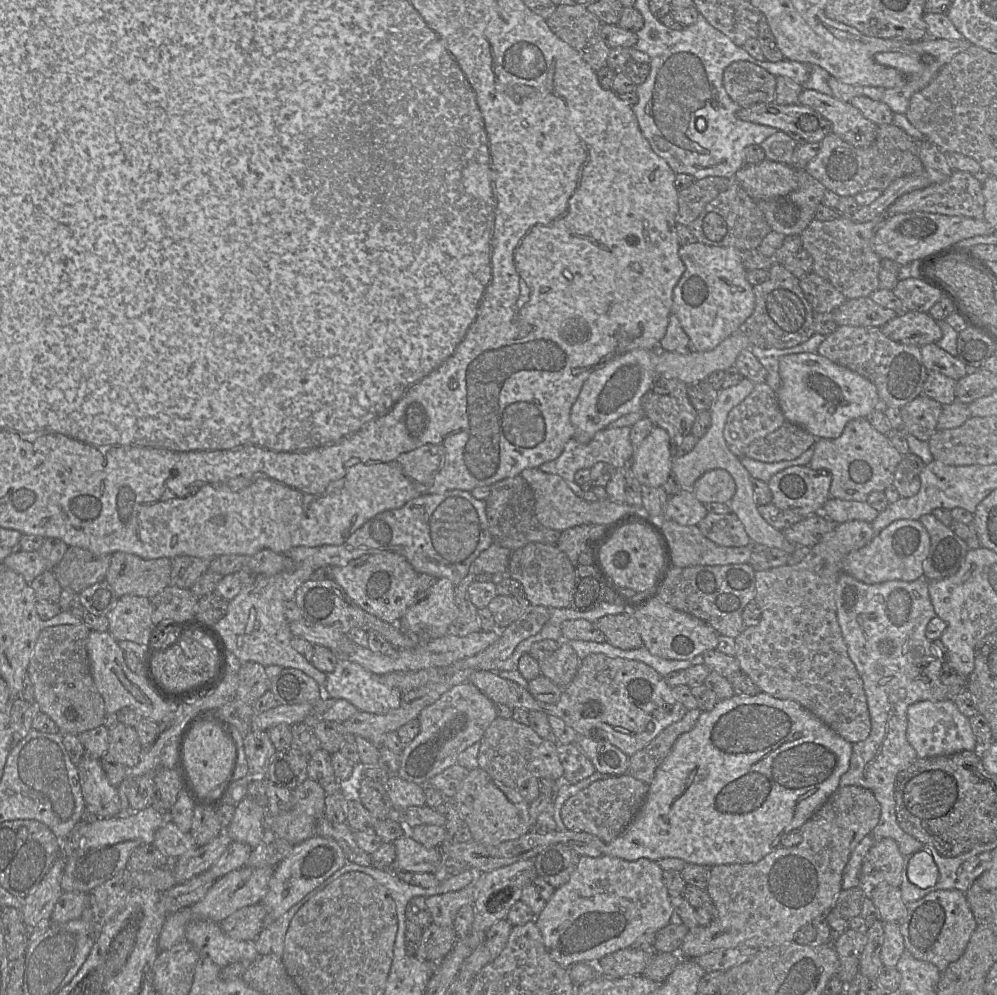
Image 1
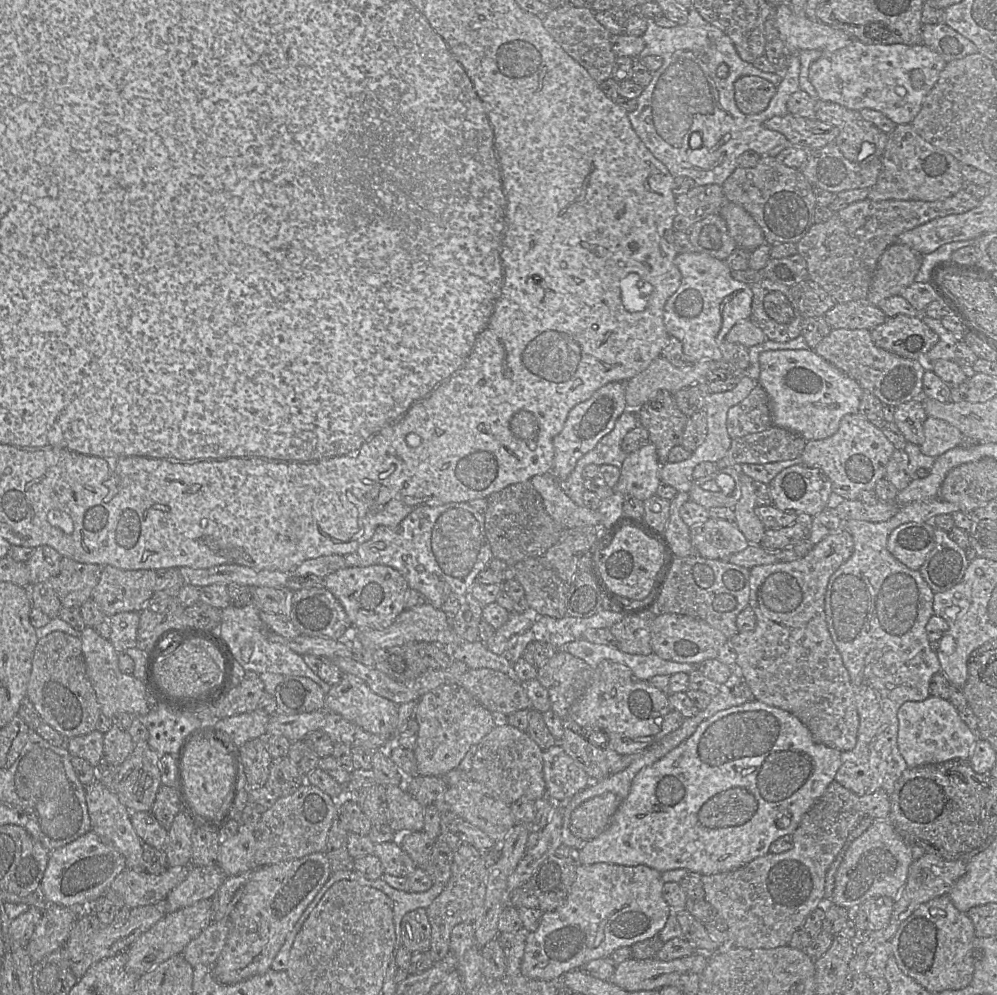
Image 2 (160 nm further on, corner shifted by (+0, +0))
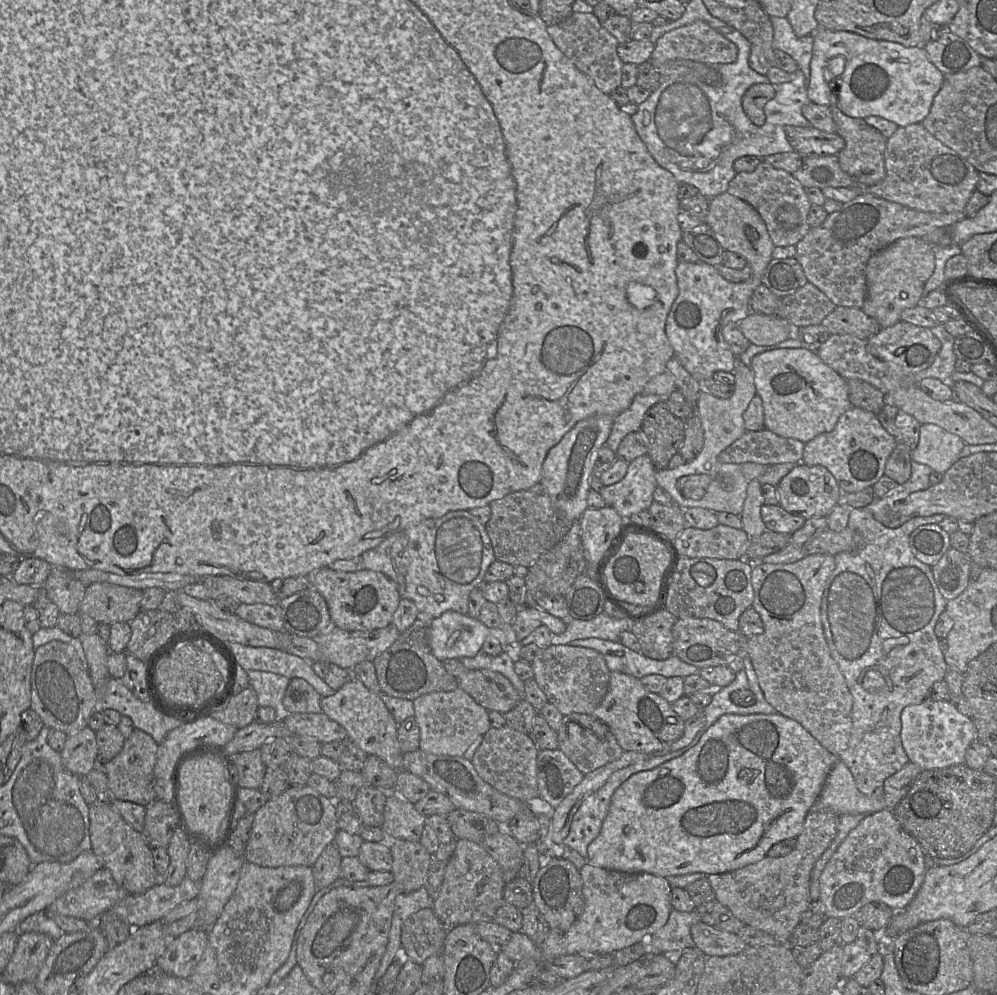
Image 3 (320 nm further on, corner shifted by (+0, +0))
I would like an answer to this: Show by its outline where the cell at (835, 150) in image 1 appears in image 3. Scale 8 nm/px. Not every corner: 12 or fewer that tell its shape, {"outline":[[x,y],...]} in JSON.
{"outline":[[838,155],[804,156],[792,175],[804,188],[858,185]]}

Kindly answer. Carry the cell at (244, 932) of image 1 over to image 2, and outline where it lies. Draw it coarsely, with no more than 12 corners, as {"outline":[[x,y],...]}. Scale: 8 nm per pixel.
{"outline":[[229,916],[213,920],[185,947],[192,967],[213,966],[226,944]]}

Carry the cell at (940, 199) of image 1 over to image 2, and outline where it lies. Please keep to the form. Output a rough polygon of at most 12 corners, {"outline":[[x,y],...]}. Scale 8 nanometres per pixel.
{"outline":[[868,198],[797,243],[808,278],[836,303],[867,299],[902,233],[979,205]]}

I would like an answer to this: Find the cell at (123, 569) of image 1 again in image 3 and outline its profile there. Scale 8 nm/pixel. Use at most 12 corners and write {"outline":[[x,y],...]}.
{"outline":[[89,585],[79,605],[98,623],[130,623],[143,590]]}

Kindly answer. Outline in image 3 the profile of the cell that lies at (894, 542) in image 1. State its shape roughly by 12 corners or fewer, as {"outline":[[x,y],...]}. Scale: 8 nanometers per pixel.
{"outline":[[938,524],[922,525],[909,545],[919,561],[932,567],[951,547]]}

